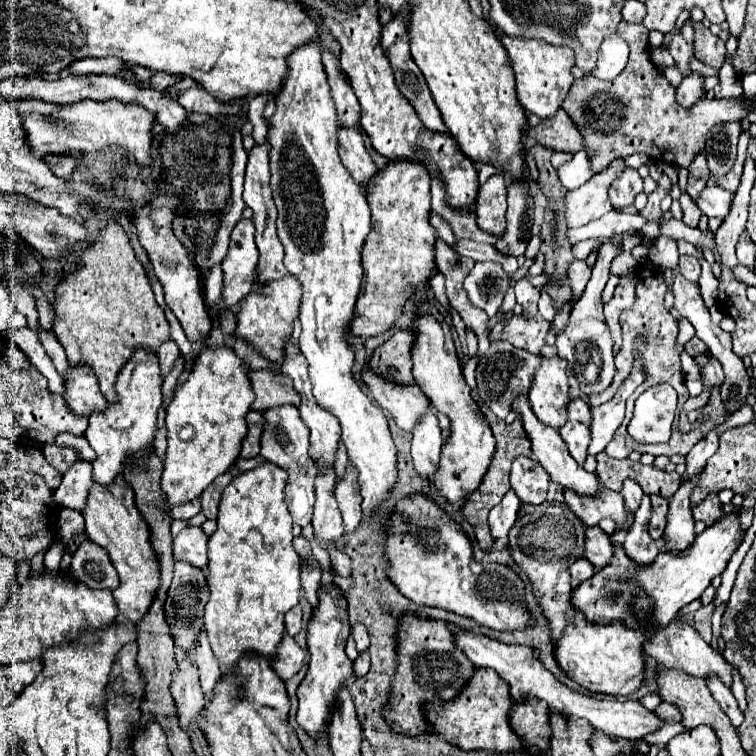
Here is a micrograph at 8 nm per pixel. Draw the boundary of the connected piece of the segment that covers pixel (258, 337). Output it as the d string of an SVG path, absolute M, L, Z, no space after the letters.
M291 274L283 276L275 282L269 282L267 286L255 288L241 302L241 308L237 312L235 334L243 340L249 340L271 362L283 362L283 346L287 344L287 338L291 338L291 334L293 334L293 322L299 316L301 296L303 296L303 288L299 286L297 278L291 278Z

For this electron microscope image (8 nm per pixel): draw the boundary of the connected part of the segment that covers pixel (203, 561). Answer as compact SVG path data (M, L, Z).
M187 526L173 538L173 552L175 560L183 560L191 566L199 566L207 570L209 550L207 550L209 536L203 536L201 526Z

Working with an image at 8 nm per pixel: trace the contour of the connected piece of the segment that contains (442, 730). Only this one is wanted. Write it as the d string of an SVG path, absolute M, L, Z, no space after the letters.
M477 668L471 682L453 702L425 706L425 716L437 734L445 736L447 742L457 744L463 750L485 748L493 752L517 752L521 740L519 736L515 736L509 720L513 706L515 702L511 698L509 686L501 682L499 674L495 674L495 670Z

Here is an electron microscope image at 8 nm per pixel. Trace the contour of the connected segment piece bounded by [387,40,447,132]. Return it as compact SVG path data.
M399 40L397 44L393 44L387 56L393 66L397 88L413 104L413 108L417 110L423 124L429 130L447 132L447 126L441 120L441 112L435 106L435 100L429 92L427 80L425 80L423 72L417 68L417 64L413 62L413 56L409 52L409 40Z

